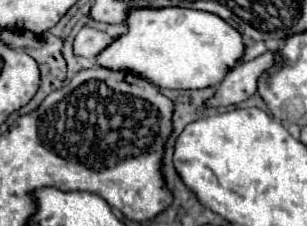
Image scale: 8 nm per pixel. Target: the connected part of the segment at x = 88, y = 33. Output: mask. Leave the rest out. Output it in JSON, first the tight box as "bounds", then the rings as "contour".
{"bounds":[73,28,113,58],"contour":[[[81,28],[79,34],[75,36],[73,42],[73,52],[75,56],[83,56],[83,58],[95,58],[105,46],[109,46],[113,42],[111,36],[107,36],[105,32],[99,32],[95,28]]]}

